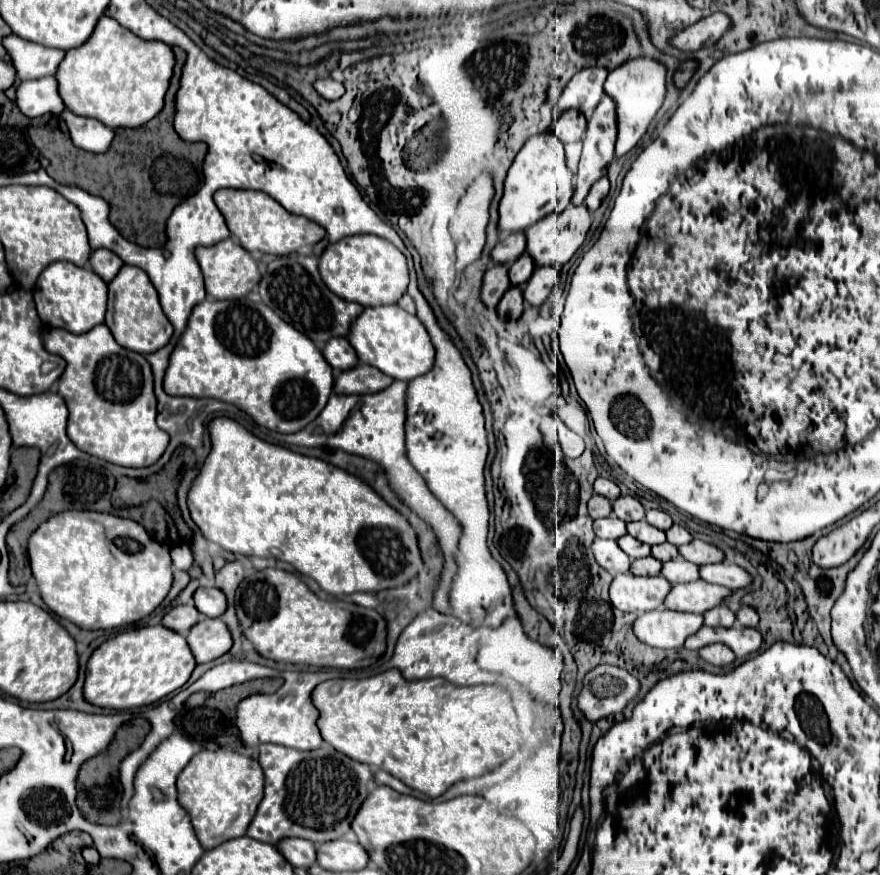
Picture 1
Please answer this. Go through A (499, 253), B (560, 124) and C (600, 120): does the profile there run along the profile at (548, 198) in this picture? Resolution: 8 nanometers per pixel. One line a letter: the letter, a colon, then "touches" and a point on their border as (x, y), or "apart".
A: touches (511, 233)
B: touches (557, 137)
C: touches (572, 190)

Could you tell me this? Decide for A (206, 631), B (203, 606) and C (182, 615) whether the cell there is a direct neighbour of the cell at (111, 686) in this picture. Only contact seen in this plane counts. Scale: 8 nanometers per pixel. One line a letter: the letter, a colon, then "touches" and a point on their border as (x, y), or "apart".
A: touches (190, 650)
B: apart
C: touches (171, 629)

